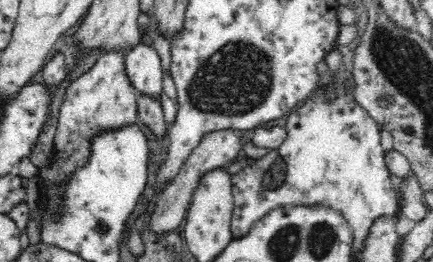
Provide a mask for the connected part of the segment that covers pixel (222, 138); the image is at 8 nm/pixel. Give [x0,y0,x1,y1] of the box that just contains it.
[146,130,243,233]

